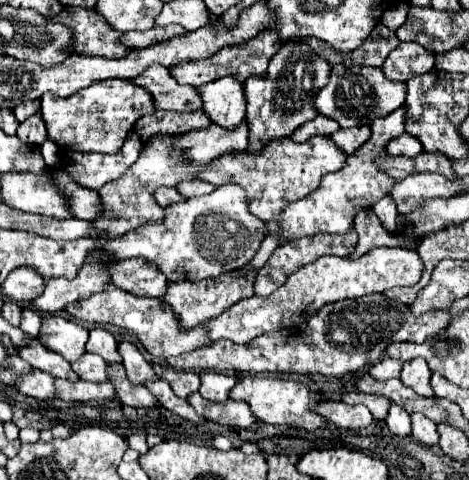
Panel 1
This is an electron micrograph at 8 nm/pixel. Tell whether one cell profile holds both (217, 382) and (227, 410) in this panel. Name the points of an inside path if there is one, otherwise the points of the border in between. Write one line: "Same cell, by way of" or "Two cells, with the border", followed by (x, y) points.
Two cells, with the border (199, 392), (200, 395), (204, 399), (207, 399), (208, 401), (222, 402), (227, 401), (229, 398)

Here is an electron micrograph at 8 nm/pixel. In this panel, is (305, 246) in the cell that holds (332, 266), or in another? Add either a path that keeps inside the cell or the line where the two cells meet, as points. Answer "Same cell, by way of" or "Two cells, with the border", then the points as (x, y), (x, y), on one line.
Two cells, with the border (255, 294), (268, 297), (268, 295), (271, 295), (276, 289), (284, 285), (292, 273), (306, 265), (315, 263), (324, 255), (351, 258)

